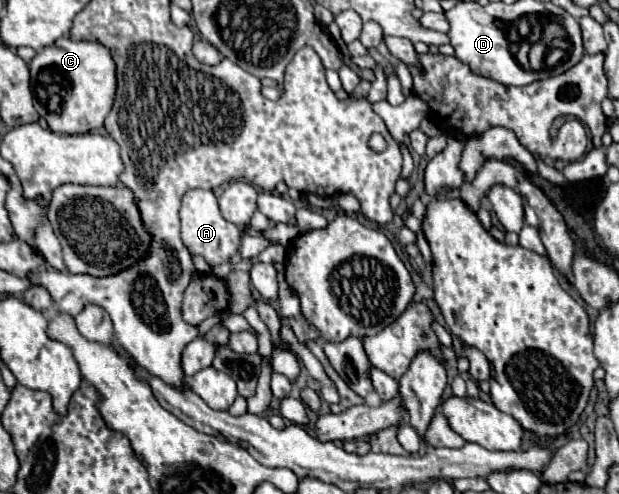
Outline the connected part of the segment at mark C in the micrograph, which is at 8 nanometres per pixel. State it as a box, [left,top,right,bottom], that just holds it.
[30,36,116,134]

